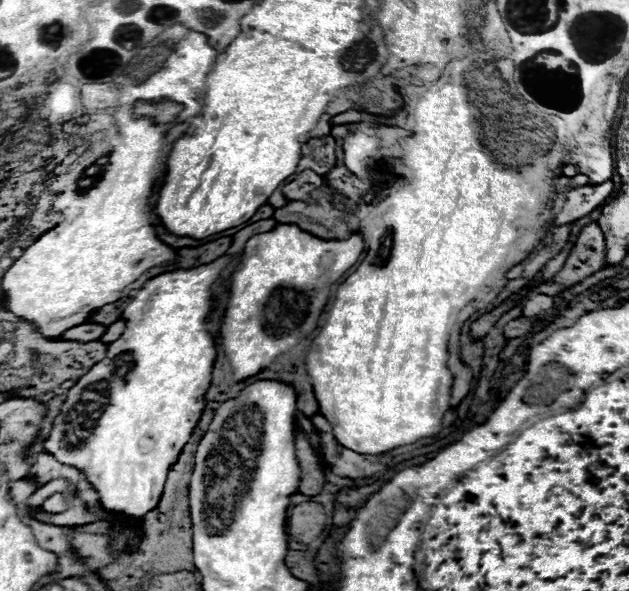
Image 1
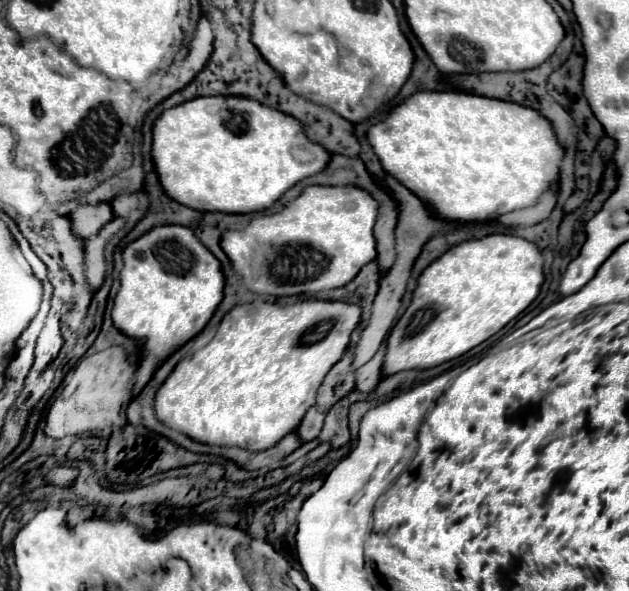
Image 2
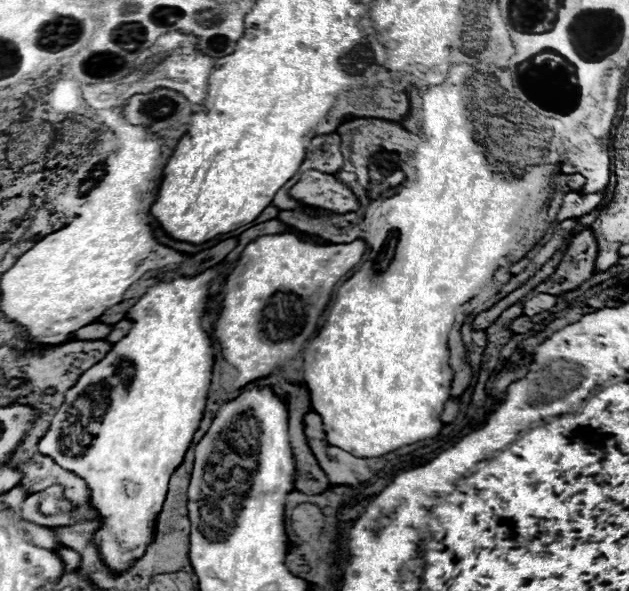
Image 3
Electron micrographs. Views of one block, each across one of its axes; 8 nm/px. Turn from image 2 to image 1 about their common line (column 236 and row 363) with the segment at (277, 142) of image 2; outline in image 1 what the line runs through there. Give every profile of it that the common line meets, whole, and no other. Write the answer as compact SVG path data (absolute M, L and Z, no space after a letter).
M222 256L212 264L160 274L146 282L122 312L122 318L126 320L124 334L116 342L110 342L106 358L100 364L94 364L90 372L68 390L60 414L56 416L48 438L42 442L44 452L52 454L62 464L80 468L84 476L88 476L88 482L96 488L106 512L140 522L160 502L168 470L176 462L176 456L180 456L204 410L204 396L210 388L216 360L214 338L204 330L204 320L212 310L210 286L230 260L230 256Z

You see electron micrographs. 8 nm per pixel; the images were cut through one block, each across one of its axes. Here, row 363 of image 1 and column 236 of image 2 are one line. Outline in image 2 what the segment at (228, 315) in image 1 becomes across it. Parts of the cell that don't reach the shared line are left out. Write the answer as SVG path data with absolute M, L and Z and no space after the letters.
M306 186L282 212L254 218L244 230L228 230L222 234L220 246L232 262L232 268L242 276L246 288L266 296L300 296L316 294L346 286L364 264L376 258L376 242L372 226L378 216L378 202L364 190L354 186Z

